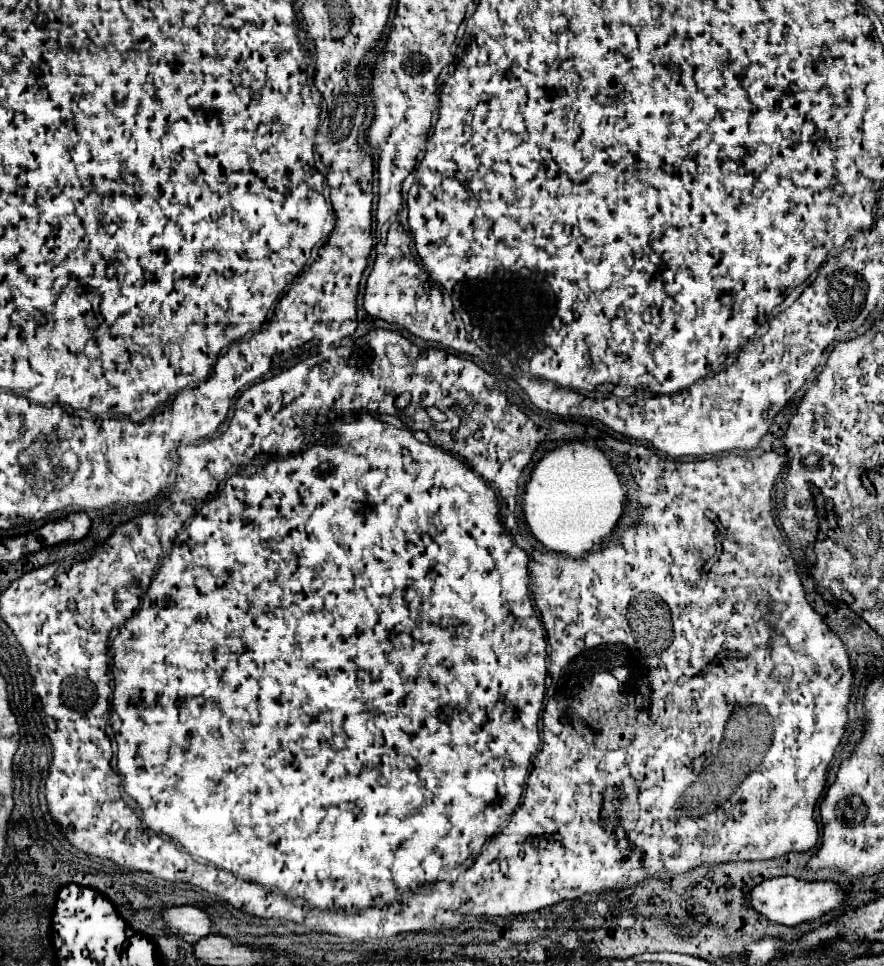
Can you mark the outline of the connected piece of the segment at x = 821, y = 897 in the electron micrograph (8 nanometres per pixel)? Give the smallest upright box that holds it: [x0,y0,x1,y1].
[746,876,844,926]

